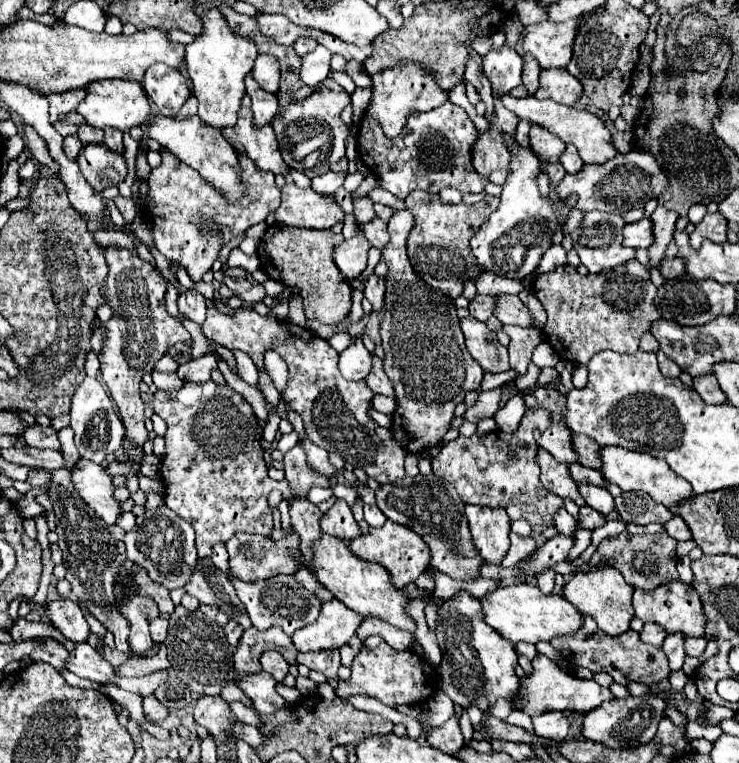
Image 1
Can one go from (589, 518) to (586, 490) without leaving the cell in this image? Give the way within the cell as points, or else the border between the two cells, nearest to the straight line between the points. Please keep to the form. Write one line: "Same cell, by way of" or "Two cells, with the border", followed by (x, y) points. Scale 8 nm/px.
Two cells, with the border (585, 504), (595, 509), (595, 511), (601, 513), (601, 515), (606, 516)

